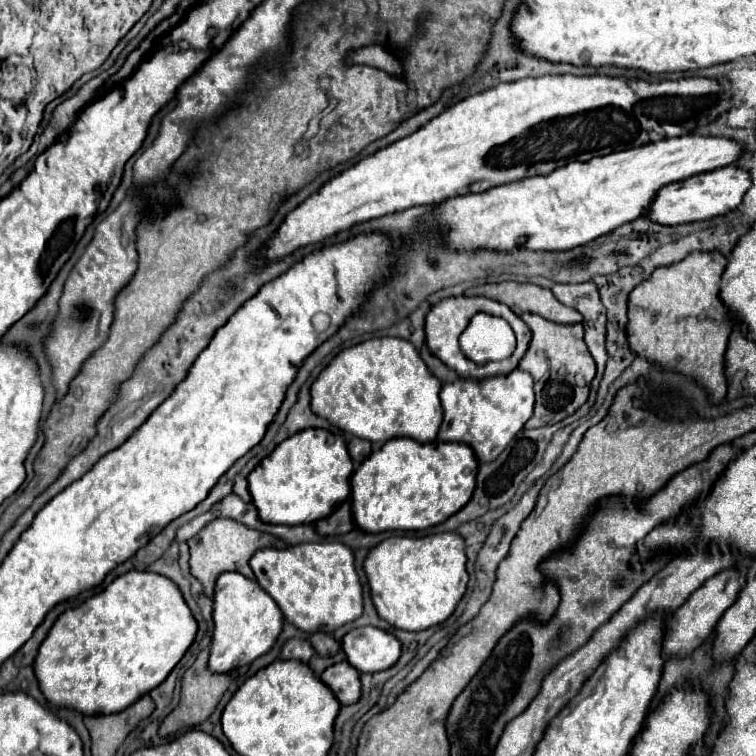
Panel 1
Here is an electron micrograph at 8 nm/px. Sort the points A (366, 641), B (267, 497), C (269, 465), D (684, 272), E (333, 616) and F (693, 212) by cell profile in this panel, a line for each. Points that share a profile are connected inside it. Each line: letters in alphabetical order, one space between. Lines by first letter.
A
B C
D
E
F

